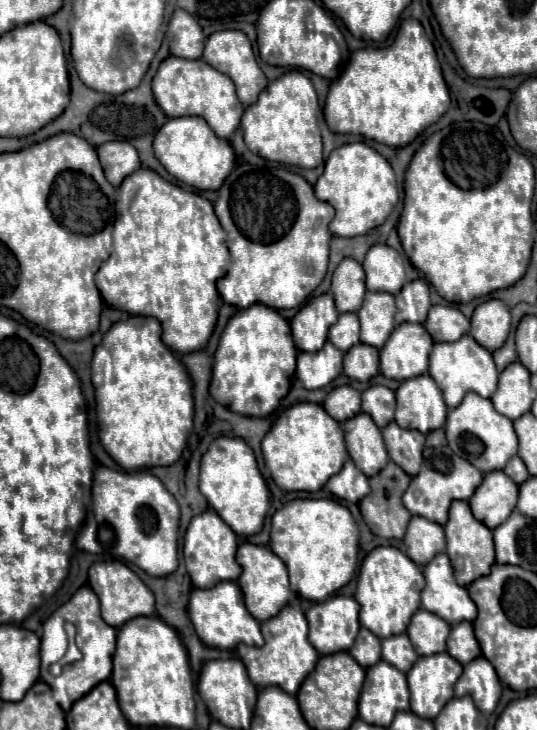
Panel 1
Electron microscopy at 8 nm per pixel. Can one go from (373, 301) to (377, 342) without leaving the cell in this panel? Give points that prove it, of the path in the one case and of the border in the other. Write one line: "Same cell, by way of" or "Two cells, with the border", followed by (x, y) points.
Same cell, by way of (385, 331)

